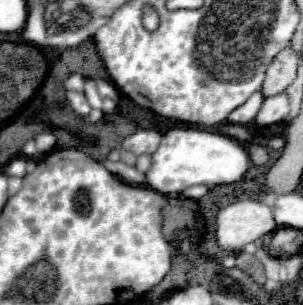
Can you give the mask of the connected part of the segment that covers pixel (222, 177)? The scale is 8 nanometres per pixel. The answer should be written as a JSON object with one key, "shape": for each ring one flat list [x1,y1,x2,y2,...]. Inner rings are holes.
{"shape":[[172,126,164,132,160,148,152,154,152,168,146,178,152,190,164,196,174,196,194,184,204,184,208,188,214,188,216,184,238,184,246,176,248,164,248,150,238,140,216,130]]}

